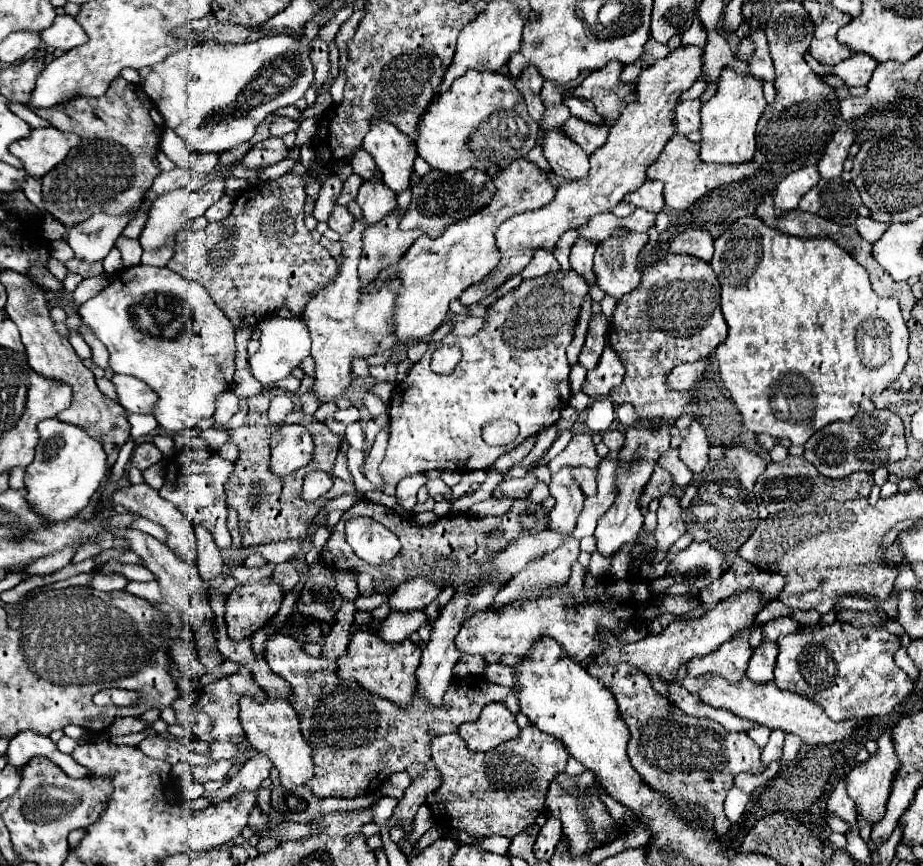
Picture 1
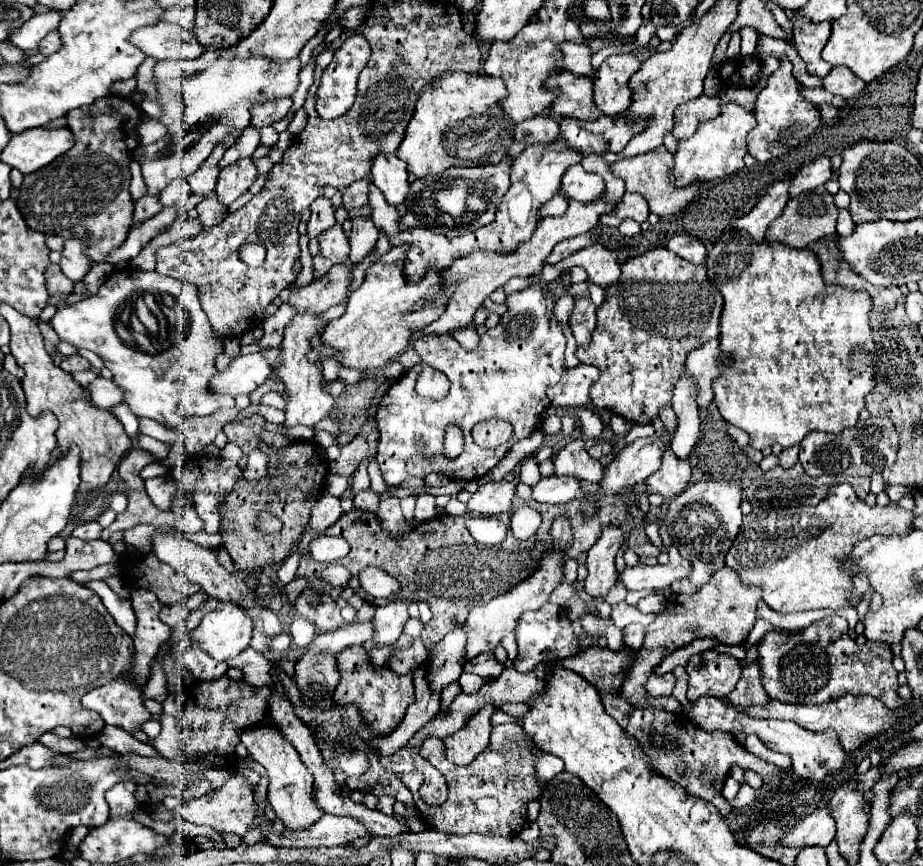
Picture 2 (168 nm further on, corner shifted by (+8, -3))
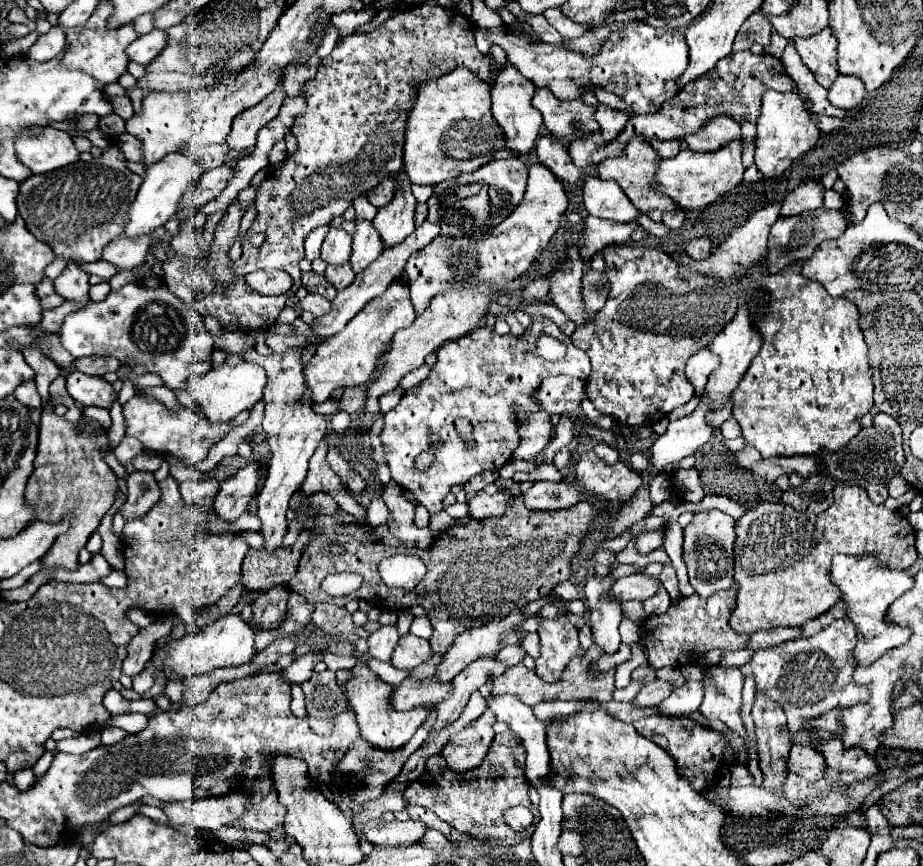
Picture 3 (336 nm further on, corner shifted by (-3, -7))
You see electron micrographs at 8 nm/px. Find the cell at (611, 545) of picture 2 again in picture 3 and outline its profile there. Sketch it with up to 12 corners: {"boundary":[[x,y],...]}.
{"boundary":[[615,577],[587,579],[593,641],[607,653],[621,645],[621,601],[609,597]]}

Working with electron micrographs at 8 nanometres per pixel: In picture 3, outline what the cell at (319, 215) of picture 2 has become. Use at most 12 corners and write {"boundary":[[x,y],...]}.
{"boundary":[[329,227],[321,259],[339,265],[351,255],[351,235]]}

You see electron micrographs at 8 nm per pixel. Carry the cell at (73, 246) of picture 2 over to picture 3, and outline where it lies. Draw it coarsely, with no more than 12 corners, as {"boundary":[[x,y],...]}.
{"boundary":[[77,265],[55,279],[55,291],[79,305],[89,301],[89,273]]}

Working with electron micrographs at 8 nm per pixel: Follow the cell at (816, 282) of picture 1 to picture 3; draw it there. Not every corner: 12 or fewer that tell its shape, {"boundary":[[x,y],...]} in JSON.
{"boundary":[[797,261],[739,277],[763,349],[733,391],[765,459],[873,407],[857,307]]}

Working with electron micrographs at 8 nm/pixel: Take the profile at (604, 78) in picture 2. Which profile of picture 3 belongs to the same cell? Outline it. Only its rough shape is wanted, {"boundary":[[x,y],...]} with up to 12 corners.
{"boundary":[[601,103],[595,119],[605,141],[625,127],[627,113]]}

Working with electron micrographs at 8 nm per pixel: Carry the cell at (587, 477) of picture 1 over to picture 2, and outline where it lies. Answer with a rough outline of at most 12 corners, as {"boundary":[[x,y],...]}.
{"boundary":[[546,477],[532,487],[538,503],[568,503],[580,493],[574,477]]}

